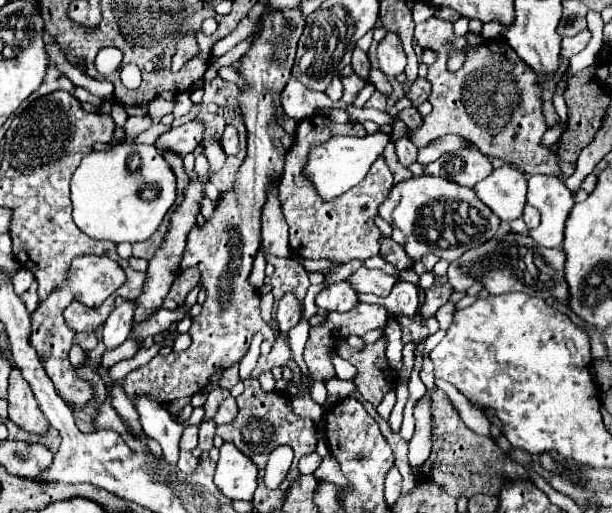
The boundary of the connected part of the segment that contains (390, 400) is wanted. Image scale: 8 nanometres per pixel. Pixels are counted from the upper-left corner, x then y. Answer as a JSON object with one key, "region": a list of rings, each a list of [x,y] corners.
{"region":[[[397,387],[391,389],[383,398],[382,402],[379,404],[379,406],[376,408],[378,410],[378,413],[384,420],[388,420],[390,413],[396,403],[396,390]]]}

